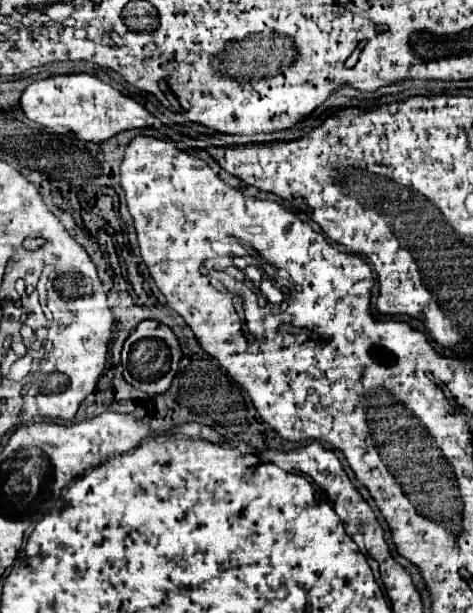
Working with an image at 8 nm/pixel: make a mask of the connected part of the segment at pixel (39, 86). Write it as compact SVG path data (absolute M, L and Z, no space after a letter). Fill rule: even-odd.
M87 73L55 75L49 79L31 83L21 97L23 113L31 121L43 127L49 127L53 133L61 133L61 135L75 133L77 139L93 141L93 143L103 143L121 131L161 125L160 120L137 101L125 97L111 85L99 81L97 77L95 81L87 81L85 75Z

